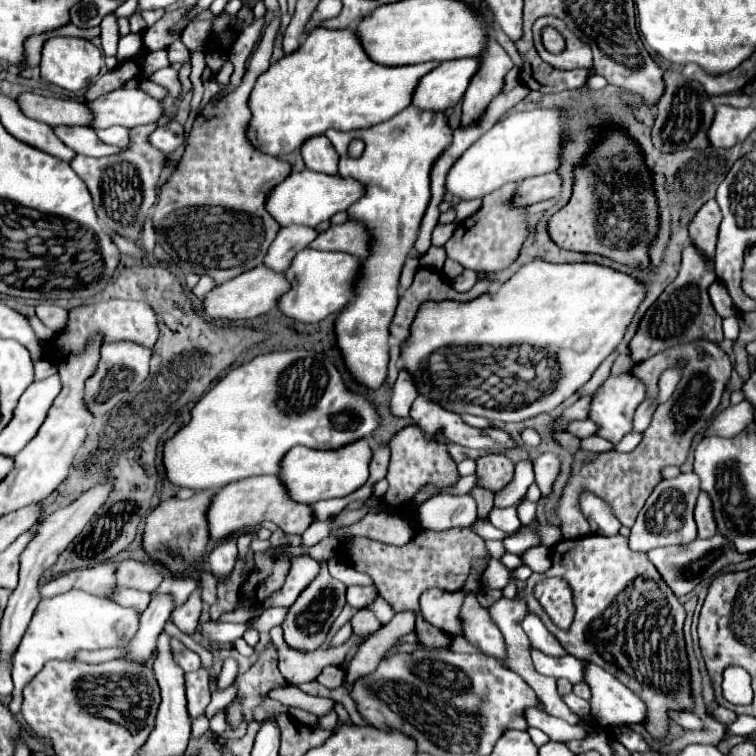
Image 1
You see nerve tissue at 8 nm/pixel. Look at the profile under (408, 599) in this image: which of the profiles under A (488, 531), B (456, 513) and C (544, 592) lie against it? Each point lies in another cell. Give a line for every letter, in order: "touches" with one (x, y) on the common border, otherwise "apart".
A: touches (478, 534)
B: touches (443, 530)
C: apart

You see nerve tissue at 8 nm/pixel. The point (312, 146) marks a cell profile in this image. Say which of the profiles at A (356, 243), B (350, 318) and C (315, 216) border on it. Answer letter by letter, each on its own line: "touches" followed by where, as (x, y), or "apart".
A: apart
B: touches (335, 151)
C: touches (321, 171)

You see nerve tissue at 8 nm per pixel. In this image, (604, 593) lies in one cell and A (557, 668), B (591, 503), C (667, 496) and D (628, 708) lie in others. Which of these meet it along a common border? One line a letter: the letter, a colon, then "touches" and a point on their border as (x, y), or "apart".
A: touches (576, 657)
B: touches (604, 535)
C: touches (634, 550)
D: touches (623, 684)

